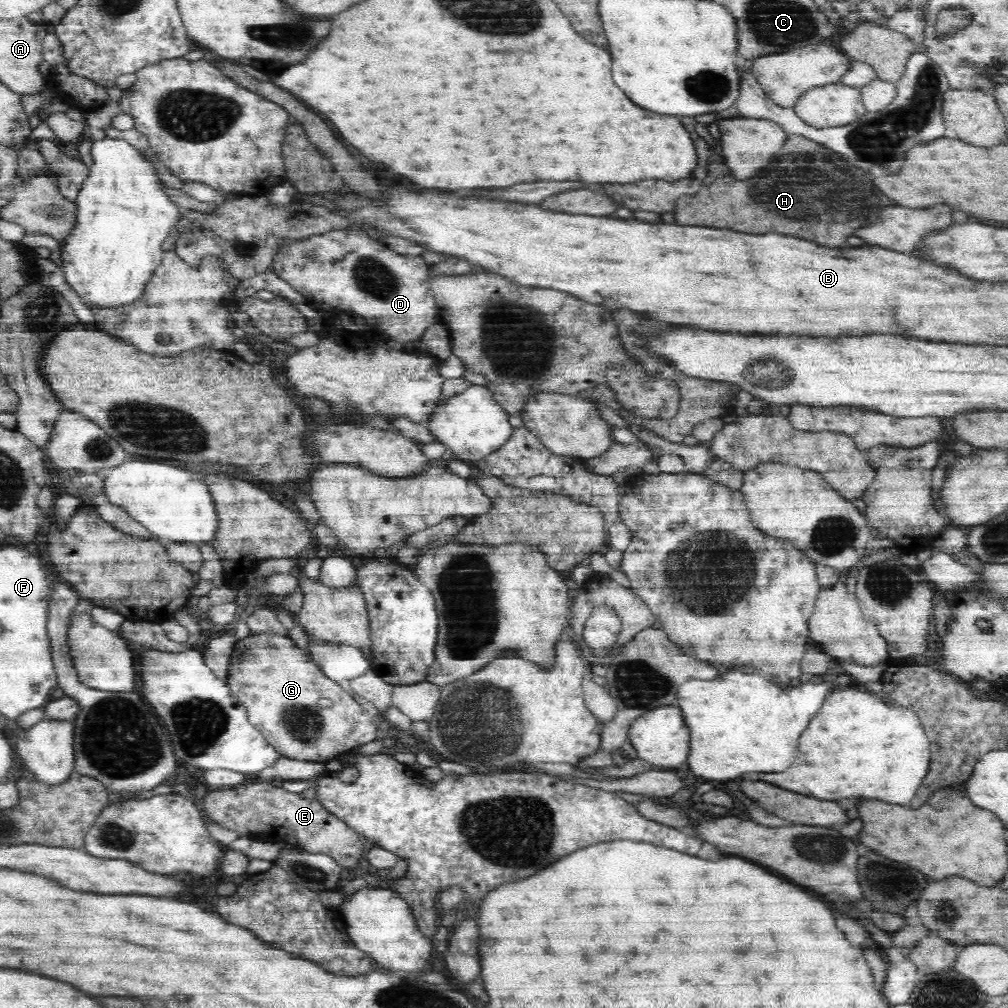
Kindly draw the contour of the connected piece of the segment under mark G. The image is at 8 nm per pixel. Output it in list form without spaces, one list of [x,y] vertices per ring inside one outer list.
[[[250,633],[244,639],[236,640],[228,660],[226,684],[247,708],[249,721],[266,735],[268,742],[278,749],[281,756],[328,762],[377,736],[378,726],[372,721],[373,716],[368,715],[352,697],[353,693],[345,683],[328,678],[311,659],[308,649],[298,647],[286,633]]]

